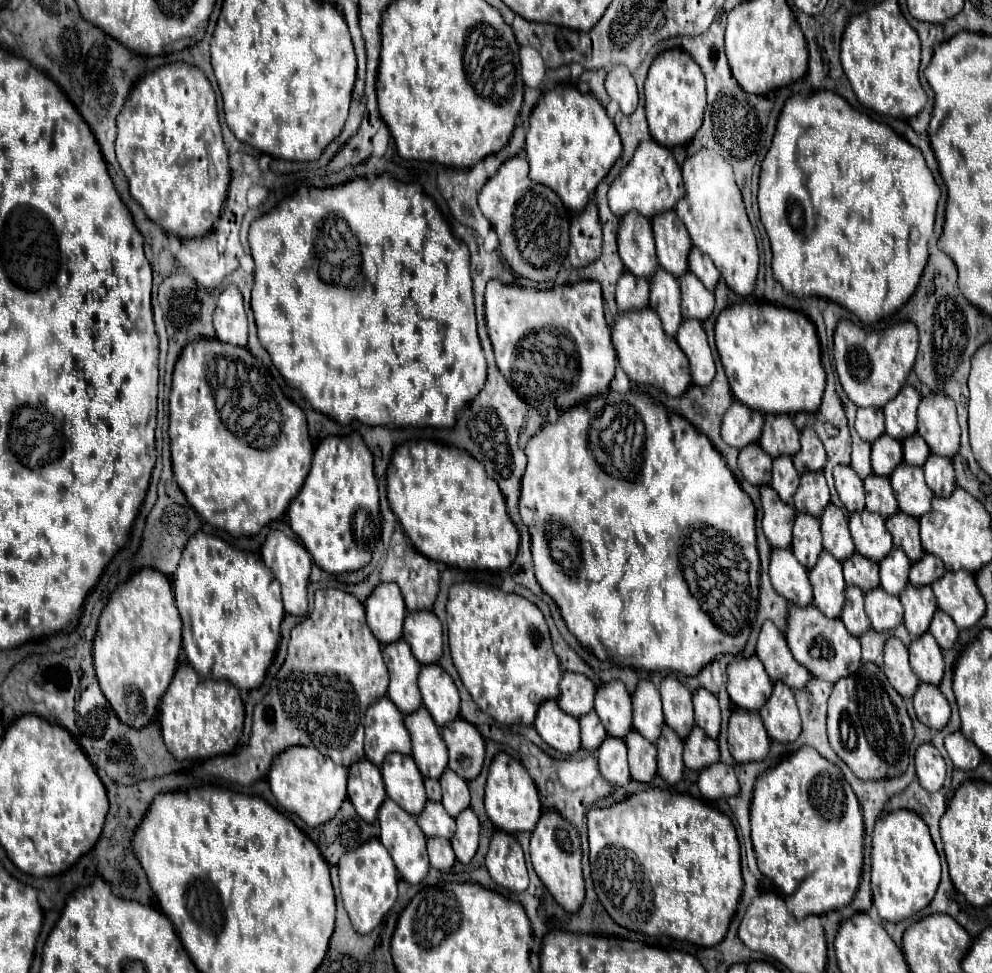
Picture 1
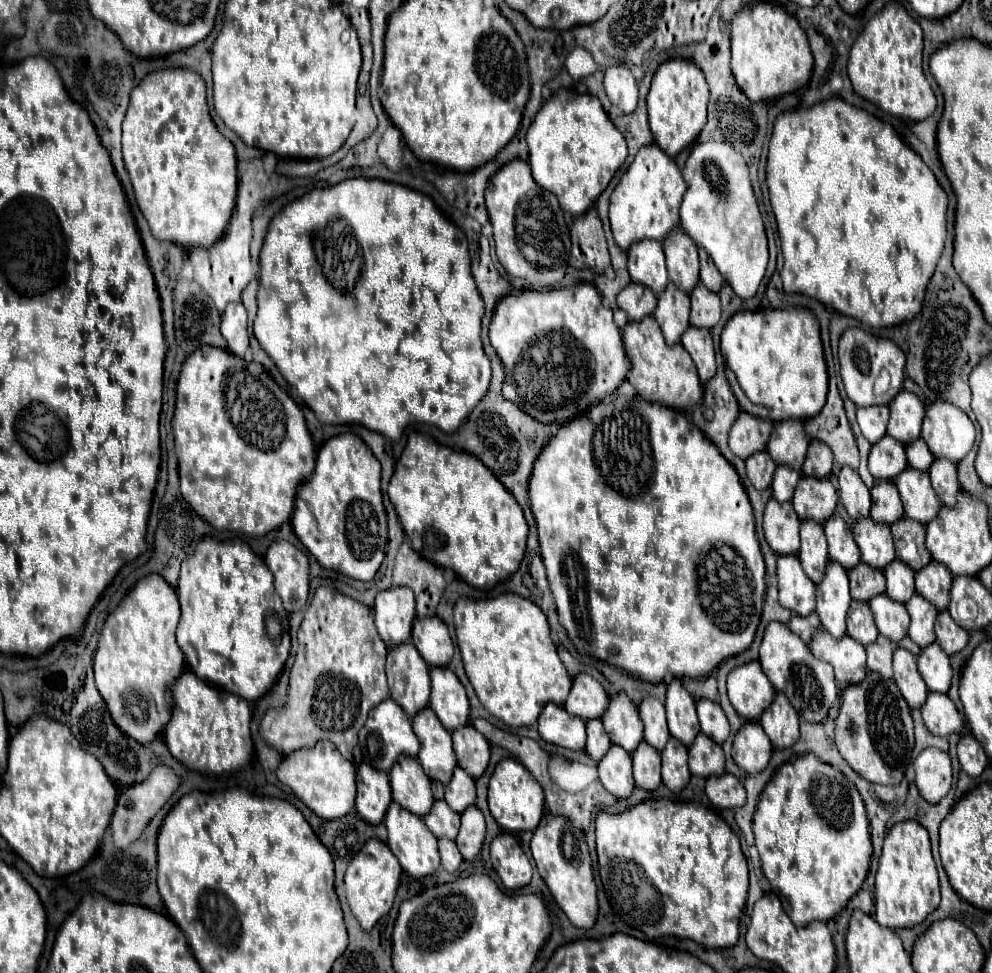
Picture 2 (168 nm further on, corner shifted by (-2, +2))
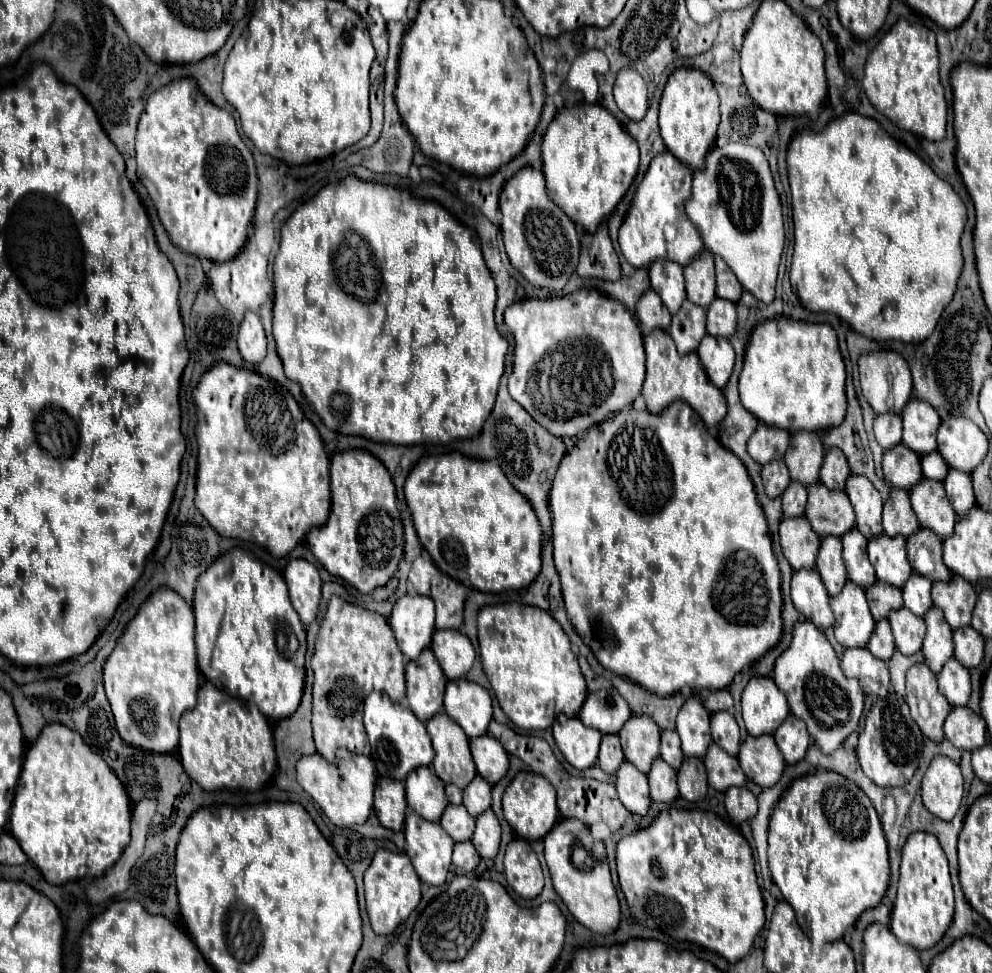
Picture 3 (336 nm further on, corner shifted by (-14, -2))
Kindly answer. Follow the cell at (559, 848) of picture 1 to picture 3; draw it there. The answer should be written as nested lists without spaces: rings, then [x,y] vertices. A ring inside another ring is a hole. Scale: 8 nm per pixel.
[[[578,819],[558,821],[544,837],[544,855],[552,875],[552,885],[558,897],[564,901],[574,919],[586,929],[610,935],[620,923],[620,901],[610,877],[606,849],[600,841],[590,835],[590,829]]]

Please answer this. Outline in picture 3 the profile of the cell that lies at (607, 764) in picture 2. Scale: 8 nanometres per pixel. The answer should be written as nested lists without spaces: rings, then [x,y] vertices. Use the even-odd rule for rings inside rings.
[[[624,761],[616,773],[616,791],[622,805],[634,815],[646,815],[650,807],[648,779],[644,773],[634,769],[632,763]]]

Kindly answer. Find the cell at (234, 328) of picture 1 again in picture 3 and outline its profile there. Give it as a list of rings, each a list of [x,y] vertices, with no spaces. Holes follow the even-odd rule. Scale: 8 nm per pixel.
[[[248,311],[240,323],[238,349],[242,359],[252,365],[258,365],[266,357],[266,333],[260,317],[252,311]]]

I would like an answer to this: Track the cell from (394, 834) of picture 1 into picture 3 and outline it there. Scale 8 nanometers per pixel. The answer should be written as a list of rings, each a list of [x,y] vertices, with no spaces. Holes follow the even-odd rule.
[[[412,809],[406,813],[404,837],[406,855],[412,859],[420,881],[428,885],[442,885],[450,869],[454,847],[452,837],[444,833],[440,823],[430,823],[416,815]]]

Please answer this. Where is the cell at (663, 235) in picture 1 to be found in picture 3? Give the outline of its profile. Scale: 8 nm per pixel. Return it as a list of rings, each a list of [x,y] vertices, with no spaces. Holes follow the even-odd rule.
[[[706,251],[698,259],[694,259],[694,263],[684,269],[684,277],[688,299],[706,309],[716,299],[716,275],[712,253]]]

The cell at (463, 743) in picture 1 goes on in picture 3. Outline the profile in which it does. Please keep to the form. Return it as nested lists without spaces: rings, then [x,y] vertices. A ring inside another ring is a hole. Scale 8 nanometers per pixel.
[[[490,735],[472,737],[470,739],[470,751],[476,763],[478,773],[490,781],[492,785],[498,783],[506,771],[508,771],[508,753],[504,747]]]

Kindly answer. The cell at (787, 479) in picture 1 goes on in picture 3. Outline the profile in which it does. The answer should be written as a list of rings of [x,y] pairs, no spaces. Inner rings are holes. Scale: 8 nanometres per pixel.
[[[792,481],[782,495],[782,509],[786,517],[800,517],[806,509],[806,487]]]

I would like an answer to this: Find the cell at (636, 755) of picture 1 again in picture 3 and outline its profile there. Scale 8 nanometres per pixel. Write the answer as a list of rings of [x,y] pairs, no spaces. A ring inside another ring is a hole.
[[[656,759],[652,763],[652,769],[648,773],[650,783],[650,795],[652,801],[674,801],[678,797],[678,785],[676,785],[676,771],[668,767],[662,759]]]

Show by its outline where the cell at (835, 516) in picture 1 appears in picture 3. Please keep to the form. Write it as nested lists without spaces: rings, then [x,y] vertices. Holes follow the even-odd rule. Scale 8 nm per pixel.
[[[858,529],[848,531],[842,537],[842,557],[846,563],[846,571],[848,571],[848,579],[856,581],[856,585],[860,585],[862,589],[866,589],[868,585],[872,585],[872,581],[876,581],[876,573],[872,563],[868,561],[868,539],[864,539],[864,535]]]

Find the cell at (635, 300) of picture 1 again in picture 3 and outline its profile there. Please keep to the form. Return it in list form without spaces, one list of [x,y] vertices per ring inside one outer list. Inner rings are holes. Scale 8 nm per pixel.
[[[648,289],[638,305],[636,305],[636,317],[640,321],[640,325],[644,327],[644,333],[650,333],[654,329],[668,329],[672,315],[668,313],[666,305],[660,301],[660,297]]]

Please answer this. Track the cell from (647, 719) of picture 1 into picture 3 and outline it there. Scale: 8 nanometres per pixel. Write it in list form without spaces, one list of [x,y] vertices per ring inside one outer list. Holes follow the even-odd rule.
[[[664,731],[662,733],[662,745],[660,745],[660,757],[674,769],[680,769],[682,765],[682,749],[680,749],[680,737],[676,731]]]

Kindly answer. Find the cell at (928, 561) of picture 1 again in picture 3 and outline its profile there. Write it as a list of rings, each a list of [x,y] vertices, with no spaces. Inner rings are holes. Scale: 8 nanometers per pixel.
[[[952,575],[952,581],[940,581],[932,587],[932,599],[938,609],[942,609],[944,619],[952,629],[970,625],[972,609],[976,605],[974,587],[958,575]]]

